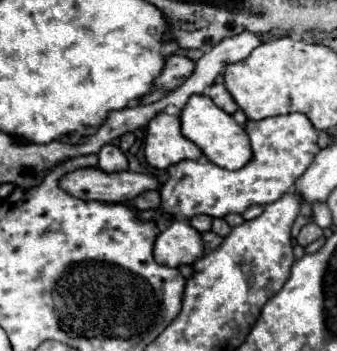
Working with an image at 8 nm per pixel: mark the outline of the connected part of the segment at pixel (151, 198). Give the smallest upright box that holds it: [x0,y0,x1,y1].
[132,190,160,210]

